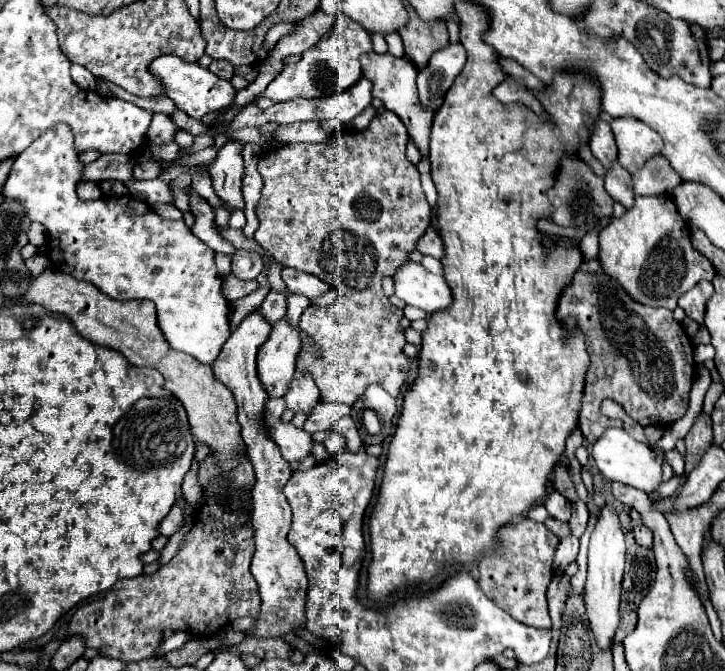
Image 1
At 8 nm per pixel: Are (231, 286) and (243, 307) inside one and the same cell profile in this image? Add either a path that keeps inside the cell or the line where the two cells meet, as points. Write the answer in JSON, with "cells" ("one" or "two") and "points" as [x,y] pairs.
{"cells":"two","points":[[231,304],[235,300],[239,300],[239,298],[247,297],[249,294],[256,292],[260,288],[257,279]]}

